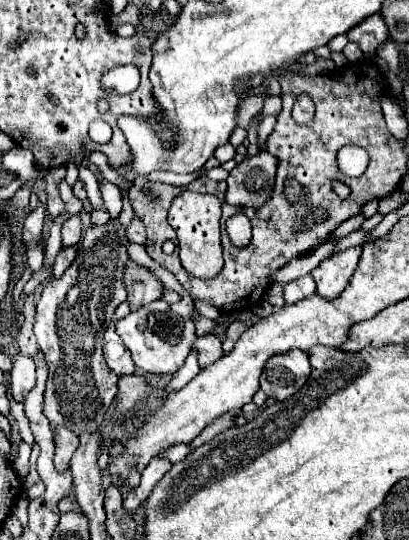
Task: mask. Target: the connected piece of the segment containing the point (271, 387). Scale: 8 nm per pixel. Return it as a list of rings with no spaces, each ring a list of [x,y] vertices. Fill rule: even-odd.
[[[289,350],[287,354],[273,356],[261,374],[261,390],[275,400],[293,396],[309,378],[309,356],[301,350]]]

